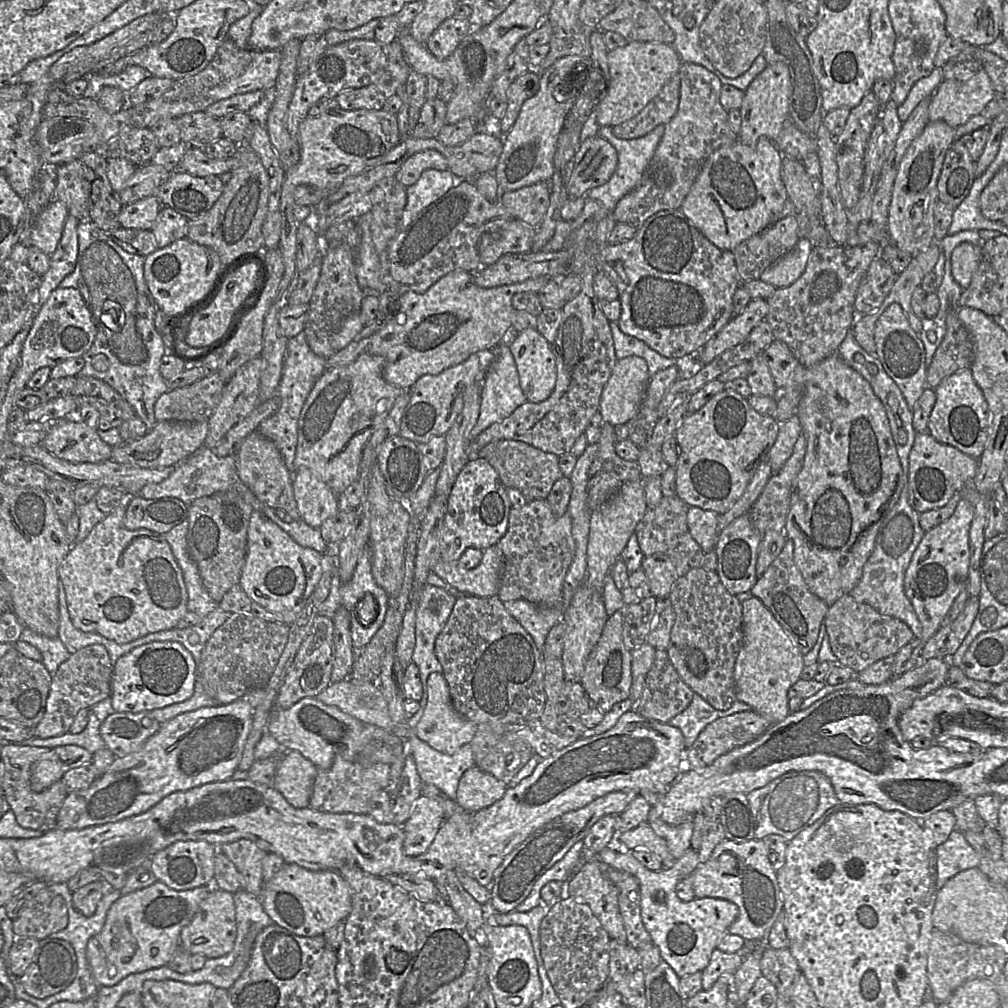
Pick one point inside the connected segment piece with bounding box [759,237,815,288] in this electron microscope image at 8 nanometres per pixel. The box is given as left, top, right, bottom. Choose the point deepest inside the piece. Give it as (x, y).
(786, 270)

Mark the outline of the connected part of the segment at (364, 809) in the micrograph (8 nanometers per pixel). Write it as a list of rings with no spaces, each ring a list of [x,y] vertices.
[[[337,756],[329,769],[318,769],[313,784],[309,806],[318,811],[329,813],[368,814],[370,800],[380,789],[388,791],[391,785],[390,766],[383,763],[370,767],[343,759]]]

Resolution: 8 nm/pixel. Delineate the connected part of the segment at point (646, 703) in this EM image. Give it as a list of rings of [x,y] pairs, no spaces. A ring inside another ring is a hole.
[[[657,650],[634,710],[645,718],[669,723],[690,705],[694,695],[671,663],[667,650]]]

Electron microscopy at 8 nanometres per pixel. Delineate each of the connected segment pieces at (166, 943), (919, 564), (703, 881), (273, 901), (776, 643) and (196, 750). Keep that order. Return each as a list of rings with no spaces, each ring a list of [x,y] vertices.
[[[156,881],[116,900],[102,930],[88,940],[86,947],[86,958],[98,987],[114,986],[131,974],[168,965],[179,947],[181,930],[191,922],[211,888],[176,891]]]
[[[962,498],[949,519],[925,533],[906,570],[904,591],[921,623],[920,640],[923,643],[941,628],[941,622],[953,602],[967,587],[970,564],[969,532],[973,516],[972,505]]]
[[[724,838],[713,850],[709,859],[699,863],[690,875],[695,897],[713,897],[729,900],[739,908],[739,914],[728,928],[746,941],[766,940],[767,935],[782,911],[782,898],[776,870],[768,858],[768,848],[762,839],[735,842]]]
[[[285,863],[271,880],[263,881],[259,898],[274,923],[306,937],[323,935],[340,921],[346,920],[352,910],[349,886],[338,871],[313,871],[295,863]]]
[[[759,598],[744,600],[742,607],[743,642],[734,668],[737,701],[749,704],[771,724],[778,723],[791,713],[788,690],[801,678],[804,655]]]
[[[240,698],[229,704],[183,712],[162,723],[159,730],[138,751],[116,757],[88,788],[68,793],[59,810],[56,826],[62,830],[74,830],[117,822],[147,811],[172,792],[230,779],[237,769],[251,732],[253,712],[251,704],[245,698]]]

